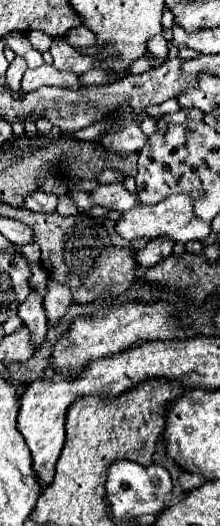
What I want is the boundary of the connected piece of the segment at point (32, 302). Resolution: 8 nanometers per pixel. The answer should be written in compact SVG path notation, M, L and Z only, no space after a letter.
M30 291L28 299L18 307L18 317L28 327L28 331L34 335L34 349L38 349L46 339L48 325L46 325L42 299L34 291Z

